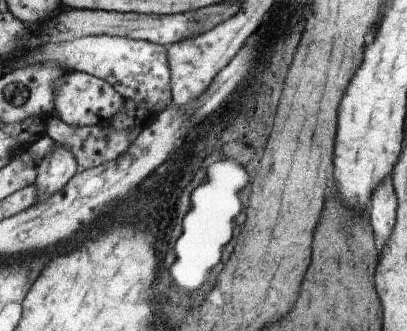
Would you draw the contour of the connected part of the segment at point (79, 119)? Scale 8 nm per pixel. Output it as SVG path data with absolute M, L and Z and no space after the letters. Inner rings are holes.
M66 71L54 87L55 106L60 118L69 125L83 127L90 125L106 126L112 117L125 106L125 98L107 81L84 71Z

